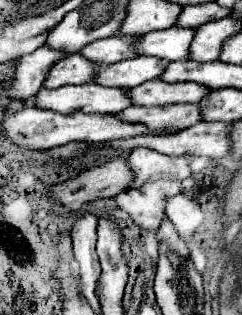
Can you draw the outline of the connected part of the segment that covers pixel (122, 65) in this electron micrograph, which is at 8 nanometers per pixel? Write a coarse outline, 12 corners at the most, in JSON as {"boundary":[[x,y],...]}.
{"boundary":[[136,56],[100,68],[96,84],[134,88],[160,78],[164,62]]}

